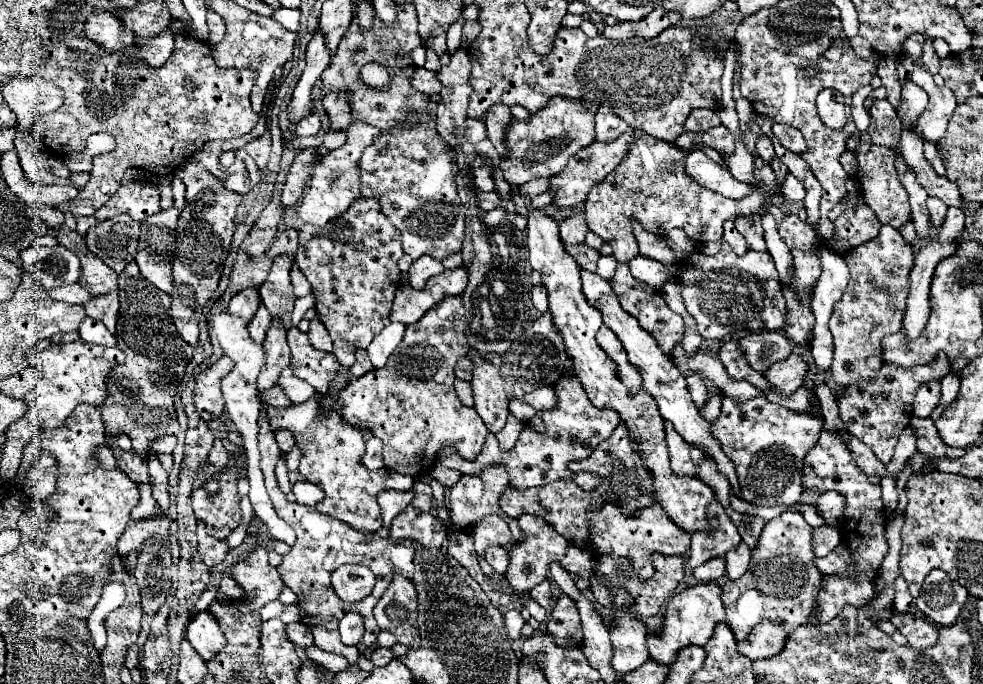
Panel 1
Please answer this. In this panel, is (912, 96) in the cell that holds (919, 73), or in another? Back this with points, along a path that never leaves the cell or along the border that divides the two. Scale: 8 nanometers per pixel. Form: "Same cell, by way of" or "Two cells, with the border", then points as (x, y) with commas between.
Two cells, with the border (912, 80), (925, 91), (925, 94), (928, 94), (928, 104), (920, 115), (919, 123), (917, 124), (918, 130)

